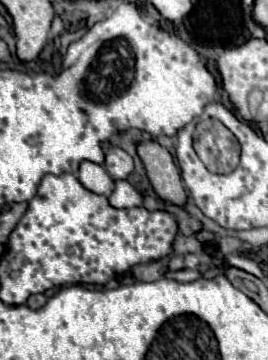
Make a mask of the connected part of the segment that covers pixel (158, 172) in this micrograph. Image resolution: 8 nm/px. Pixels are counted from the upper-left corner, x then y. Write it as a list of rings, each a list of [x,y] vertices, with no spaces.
[[[142,140],[136,144],[136,152],[144,164],[148,180],[160,200],[176,206],[186,206],[188,196],[182,186],[180,172],[172,154],[156,140]]]

